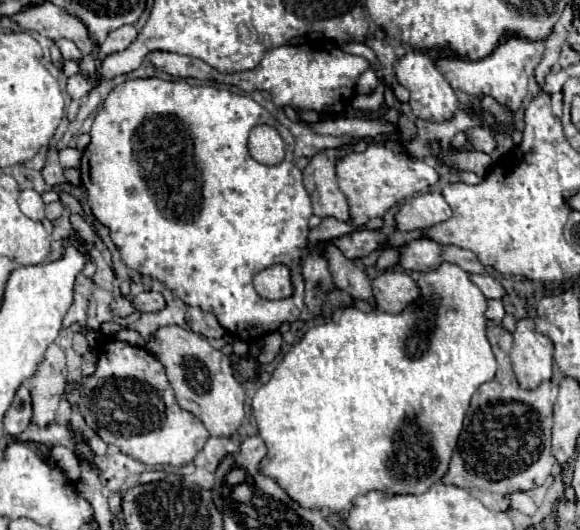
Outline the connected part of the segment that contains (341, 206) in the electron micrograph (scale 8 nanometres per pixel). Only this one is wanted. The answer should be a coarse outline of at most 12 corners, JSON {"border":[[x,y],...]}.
{"border":[[366,142],[322,150],[304,168],[304,186],[318,218],[348,222],[336,160]]}

